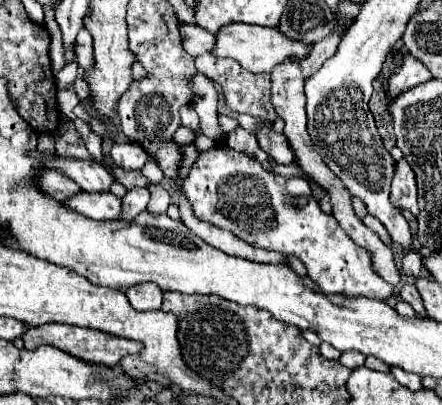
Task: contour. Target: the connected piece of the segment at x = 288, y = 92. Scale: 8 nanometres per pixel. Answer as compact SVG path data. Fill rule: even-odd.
M289 58L289 60L285 60L283 64L275 66L273 72L271 72L271 82L273 82L271 104L273 104L275 112L285 120L285 130L283 130L283 134L285 134L285 138L289 140L289 146L291 146L291 150L293 150L293 154L295 154L295 162L299 162L299 166L301 166L307 174L311 174L311 178L313 178L323 190L327 190L329 202L331 202L331 206L333 206L333 216L337 218L337 222L341 224L341 228L351 236L351 240L353 240L355 244L359 244L359 246L363 246L365 250L371 250L371 254L375 254L375 258L373 258L373 260L375 260L375 270L379 270L379 274L383 274L383 278L387 278L387 282L391 282L393 286L397 286L397 284L401 282L401 274L399 274L399 270L395 268L395 260L393 260L391 248L385 246L385 244L379 240L379 236L377 236L373 230L369 230L369 228L355 216L355 210L353 210L353 206L351 206L351 194L349 194L349 190L343 186L343 182L341 182L335 174L331 174L329 166L323 162L323 158L321 158L321 156L315 152L315 148L311 146L311 138L309 138L309 134L307 134L307 116L305 116L305 98L303 98L303 82L305 82L305 78L303 78L303 72L301 72L301 68L299 68L299 60Z

